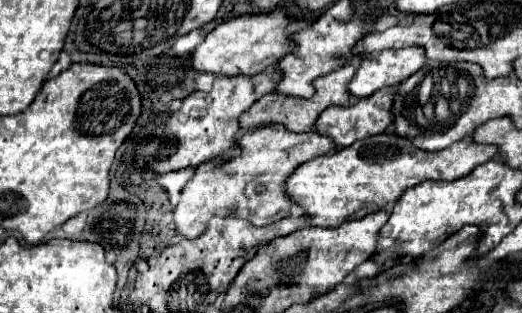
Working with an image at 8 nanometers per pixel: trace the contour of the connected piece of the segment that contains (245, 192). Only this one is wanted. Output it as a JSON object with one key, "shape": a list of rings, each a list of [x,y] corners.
{"shape":[[[278,124],[246,130],[236,138],[236,144],[242,150],[240,156],[228,160],[226,164],[200,164],[196,168],[196,174],[184,186],[180,202],[174,210],[196,212],[196,218],[174,218],[174,226],[182,236],[200,236],[212,216],[242,218],[252,226],[268,226],[270,222],[288,216],[294,204],[286,200],[286,192],[282,194],[286,176],[290,176],[290,172],[294,172],[300,164],[330,152],[330,142],[326,140],[326,136],[318,136],[318,132],[314,130],[300,134],[286,132],[286,128],[280,128]]]}

